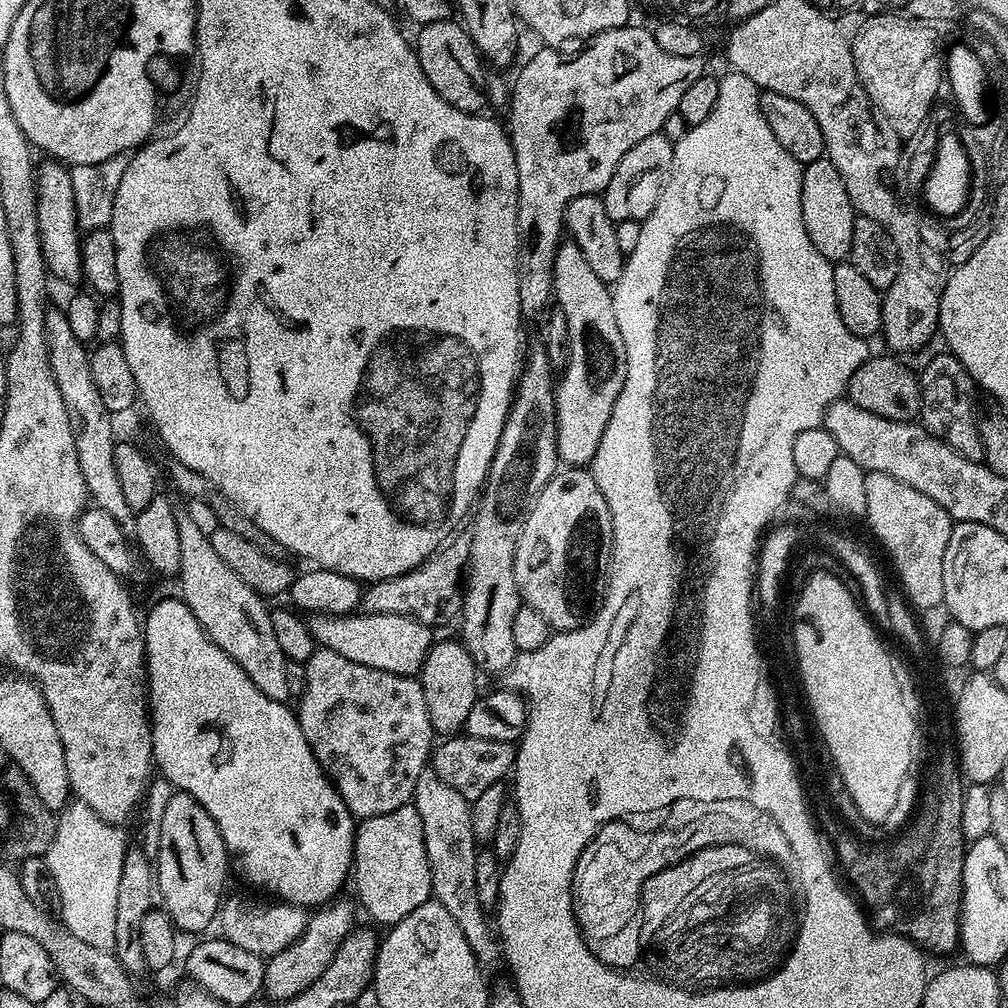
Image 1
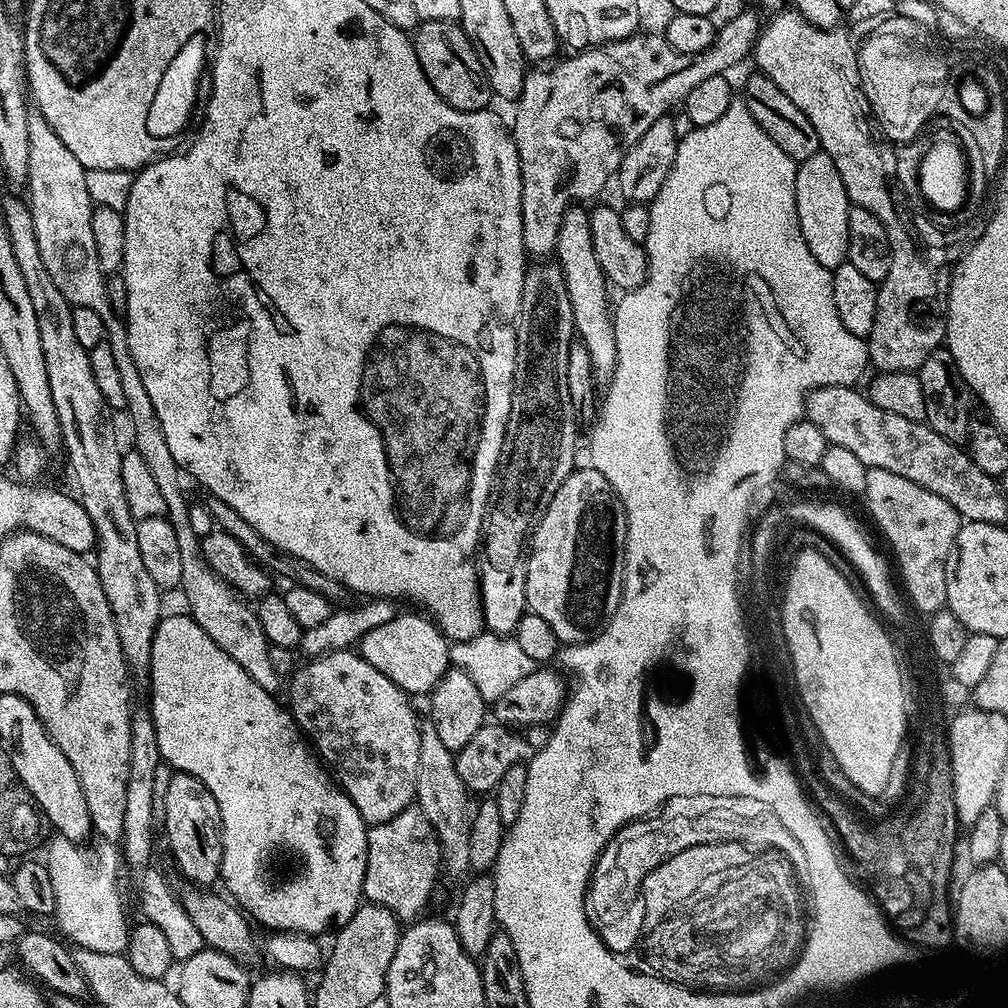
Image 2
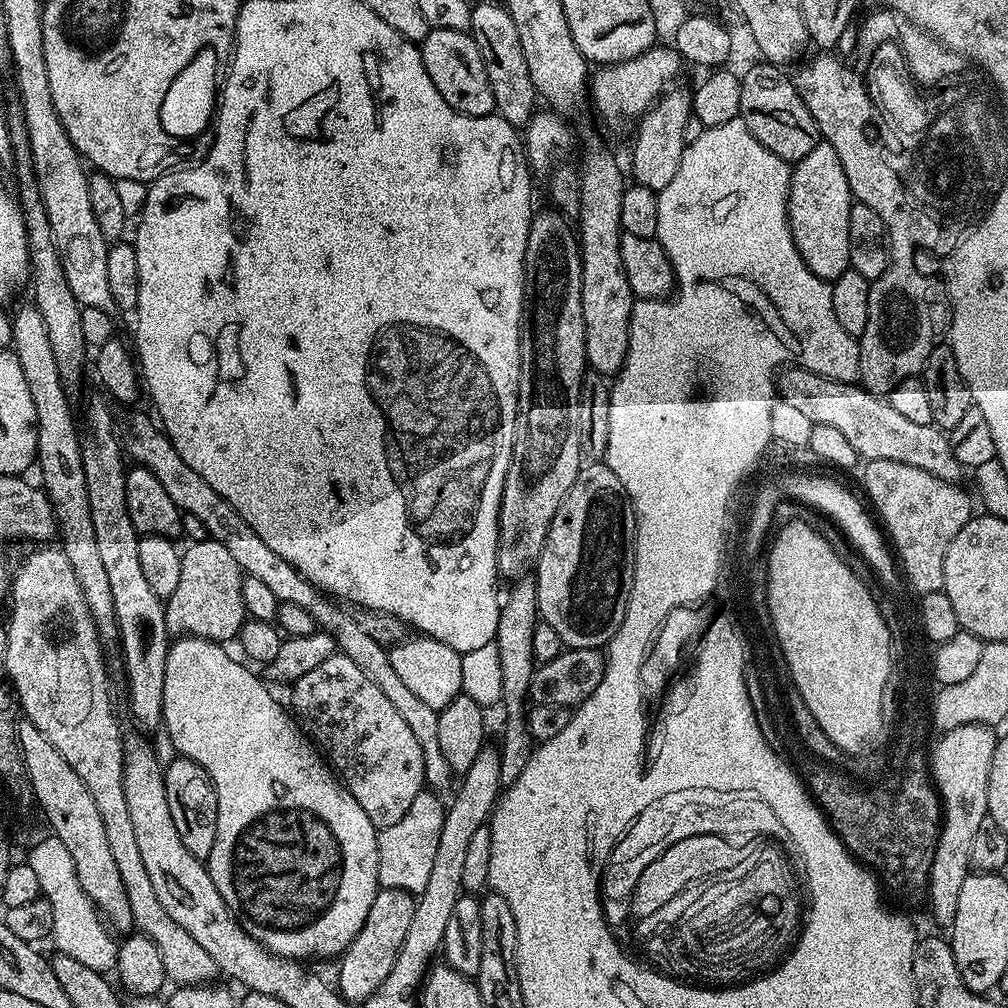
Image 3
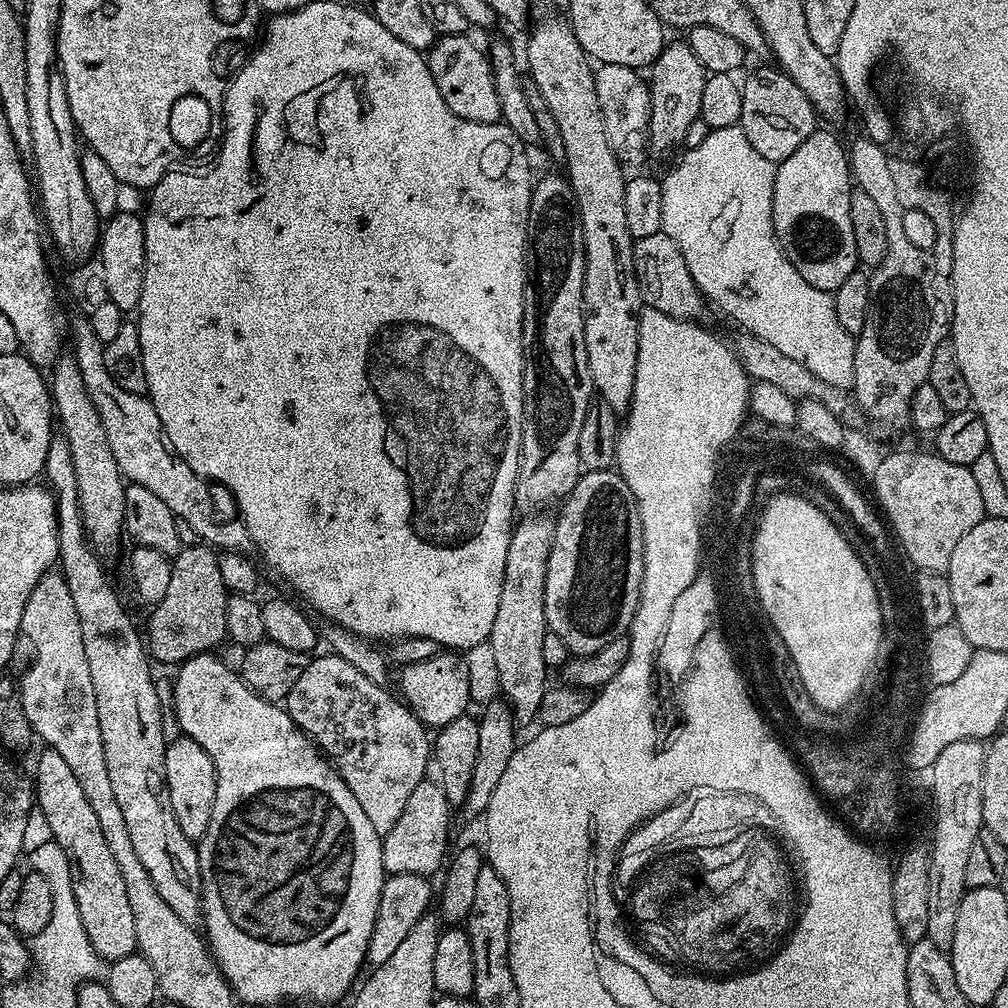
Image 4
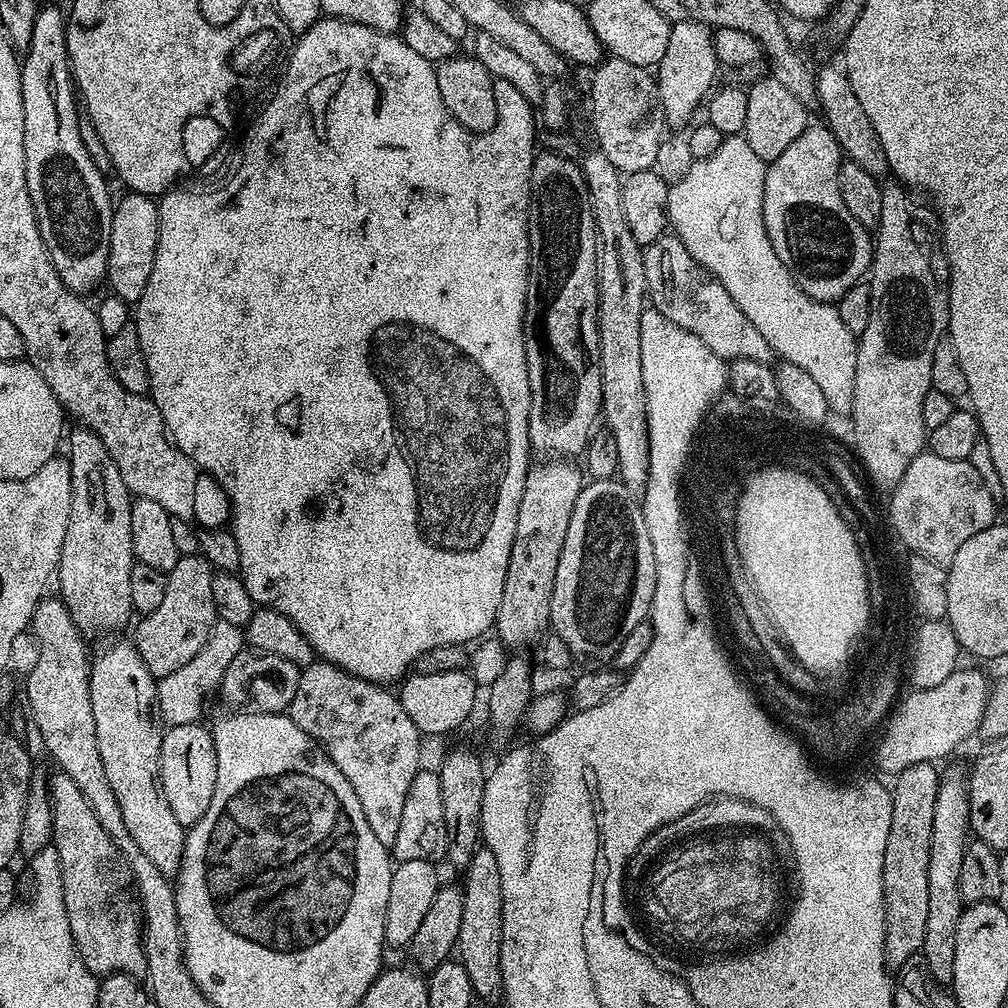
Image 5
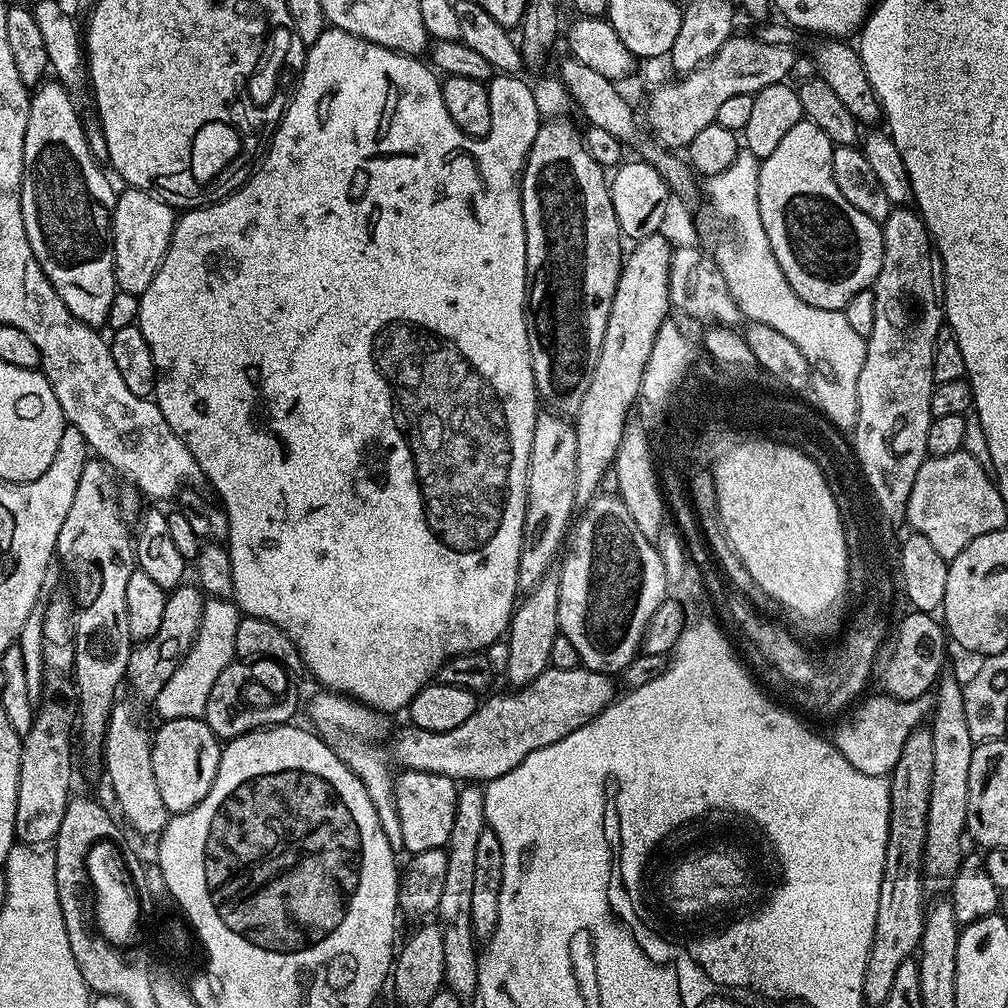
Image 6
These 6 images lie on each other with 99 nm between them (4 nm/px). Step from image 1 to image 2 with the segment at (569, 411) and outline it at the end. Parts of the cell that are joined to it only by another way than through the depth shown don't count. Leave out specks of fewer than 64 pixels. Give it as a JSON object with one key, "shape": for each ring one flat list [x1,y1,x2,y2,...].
{"shape":[[573,206,566,210,566,214,562,214,562,226,558,226,558,242,556,243,556,250,554,253,555,263,559,264,562,270,562,278,566,282,566,294,570,294,570,310,574,314,574,322,572,323,575,335,578,340,585,344,586,350,590,354,590,362,593,364,593,370,595,375,599,377,601,381,607,382,612,379,612,371,616,368,616,343,614,342,614,330,612,329,612,318,613,313,610,311,610,304,608,308,608,291,610,291,610,285,604,278,604,271,602,266,598,266,598,254,594,254,594,237,590,235,590,220,589,220,589,209,584,206]]}

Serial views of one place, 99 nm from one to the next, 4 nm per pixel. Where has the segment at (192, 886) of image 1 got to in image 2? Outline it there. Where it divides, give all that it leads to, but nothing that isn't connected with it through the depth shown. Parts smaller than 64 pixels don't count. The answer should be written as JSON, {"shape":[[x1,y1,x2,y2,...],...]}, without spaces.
{"shape":[[173,771,170,786,166,786,166,794,162,797,162,822,163,818,164,832,168,835,168,846,176,859,177,870,196,886,217,883,222,866,222,826,214,794,206,790,197,776]]}

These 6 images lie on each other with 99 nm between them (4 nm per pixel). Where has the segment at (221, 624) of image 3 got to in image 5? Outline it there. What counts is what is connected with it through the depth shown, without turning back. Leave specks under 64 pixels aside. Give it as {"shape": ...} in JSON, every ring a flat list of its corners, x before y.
{"shape":[[199,554,181,556,178,566,166,574,166,595,158,610,141,615,135,621,136,637,134,643,146,670,157,678,173,674,185,667,212,635,218,619,214,606,213,581,214,569,206,557]]}

